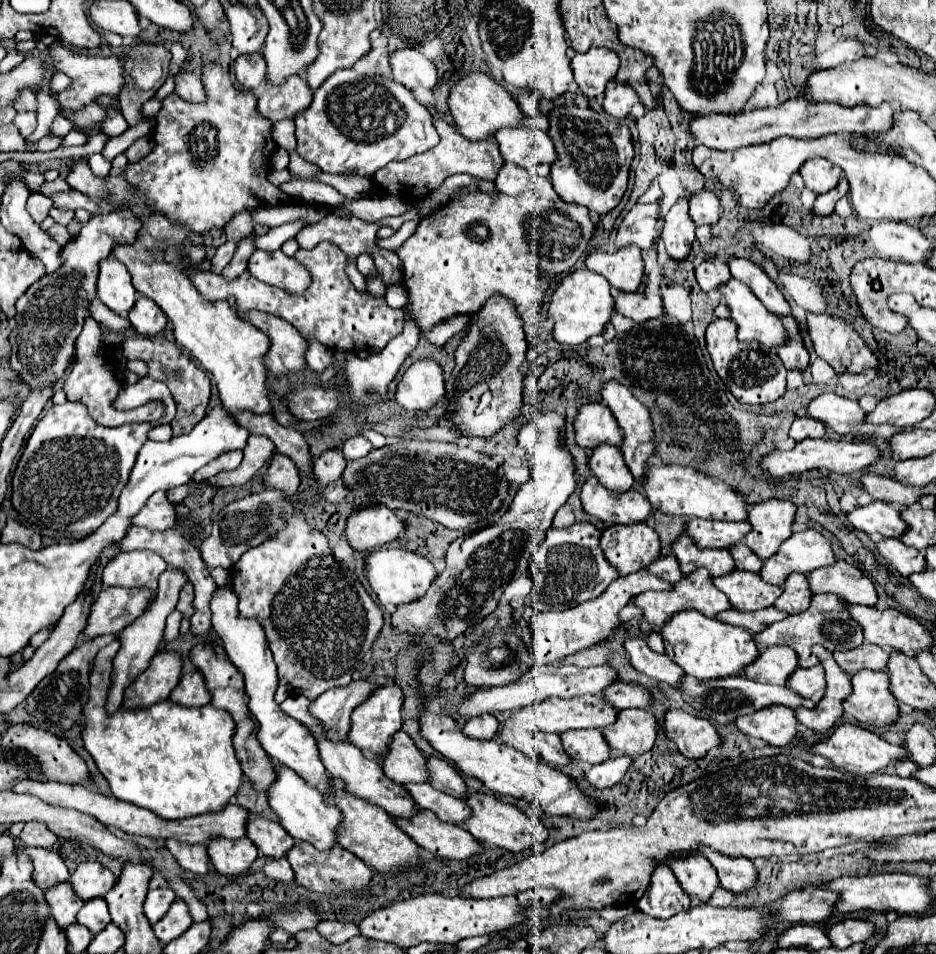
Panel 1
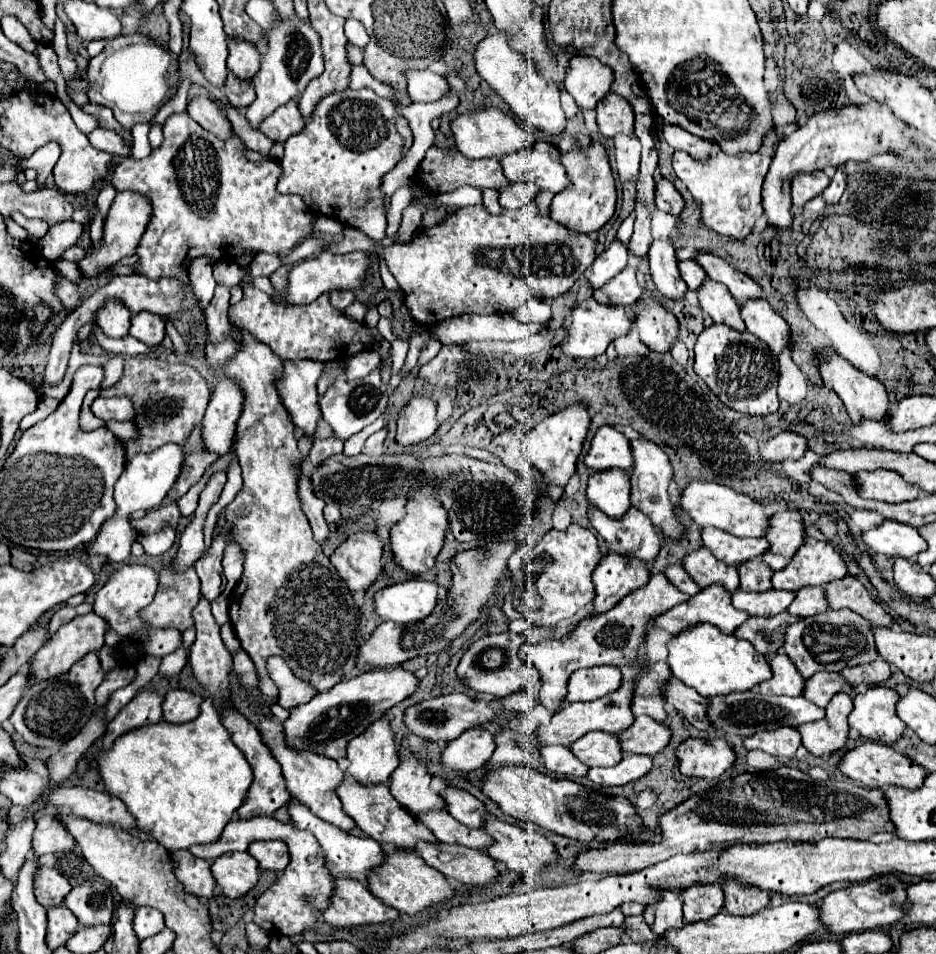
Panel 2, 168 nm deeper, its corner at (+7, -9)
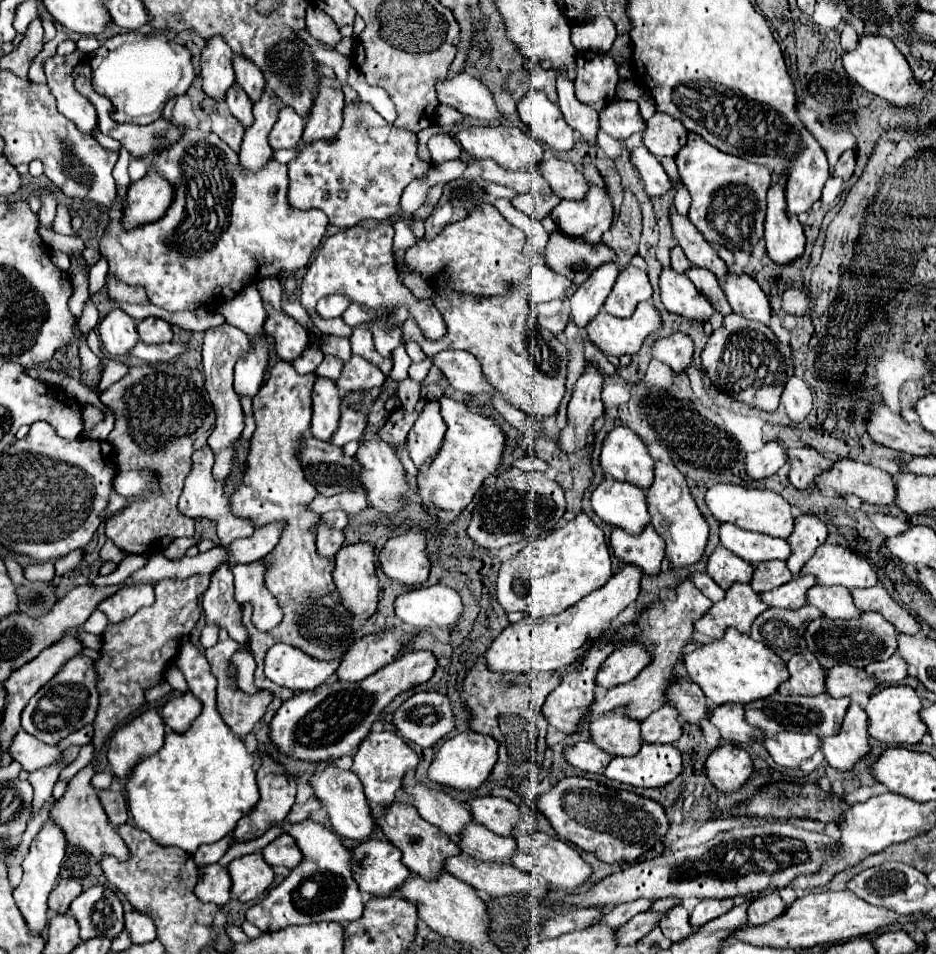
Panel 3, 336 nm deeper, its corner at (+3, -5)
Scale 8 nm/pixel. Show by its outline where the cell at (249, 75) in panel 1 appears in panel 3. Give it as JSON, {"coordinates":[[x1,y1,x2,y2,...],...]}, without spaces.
{"coordinates":[[234,84,228,92,226,92,226,106,228,110,242,122,242,126,250,126,252,124,252,100,246,96,246,92,242,92,242,88,238,84]]}

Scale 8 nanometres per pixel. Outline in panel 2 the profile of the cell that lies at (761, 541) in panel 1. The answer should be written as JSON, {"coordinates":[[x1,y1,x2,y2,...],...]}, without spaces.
{"coordinates":[[778,512,770,518,770,532,766,534,770,540,770,552,762,556,770,568,784,570,794,558,796,550,804,544,804,522,798,512]]}

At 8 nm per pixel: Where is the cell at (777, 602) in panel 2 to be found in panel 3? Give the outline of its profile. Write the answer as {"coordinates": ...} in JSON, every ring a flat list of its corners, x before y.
{"coordinates":[[802,576,802,578,794,578,784,586,778,586,770,592,762,592,760,600,768,606,774,608,800,608,806,604,806,590,812,588,816,584,814,576]]}

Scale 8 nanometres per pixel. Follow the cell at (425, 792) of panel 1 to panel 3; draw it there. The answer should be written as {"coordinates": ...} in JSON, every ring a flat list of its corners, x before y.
{"coordinates":[[476,822,466,824,466,828,460,832,458,846,462,852,478,860,494,860,504,864,508,864,516,852,516,840,512,836,498,836]]}

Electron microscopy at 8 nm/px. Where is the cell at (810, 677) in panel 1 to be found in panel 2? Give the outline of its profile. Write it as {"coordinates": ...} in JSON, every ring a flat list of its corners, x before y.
{"coordinates":[[818,672,806,682,804,696,824,708,838,692,850,692,850,684,840,676,840,672]]}

